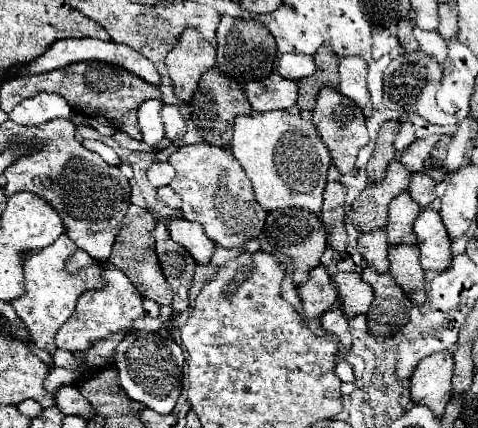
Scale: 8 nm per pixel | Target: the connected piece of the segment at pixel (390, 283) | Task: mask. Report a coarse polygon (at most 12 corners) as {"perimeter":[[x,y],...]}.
{"perimeter":[[367,265],[375,291],[363,339],[387,339],[415,309],[391,273]]}

